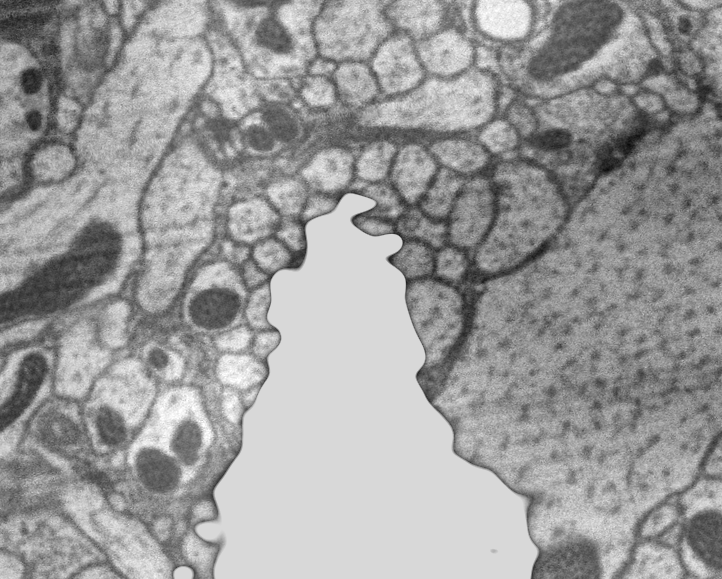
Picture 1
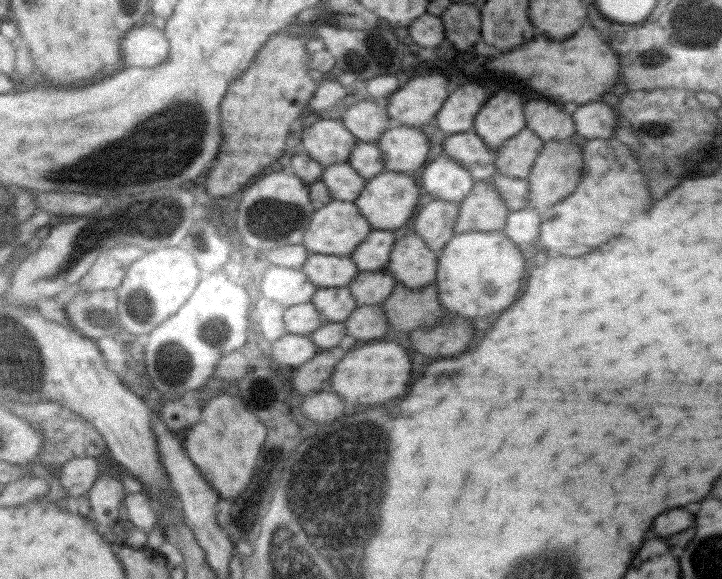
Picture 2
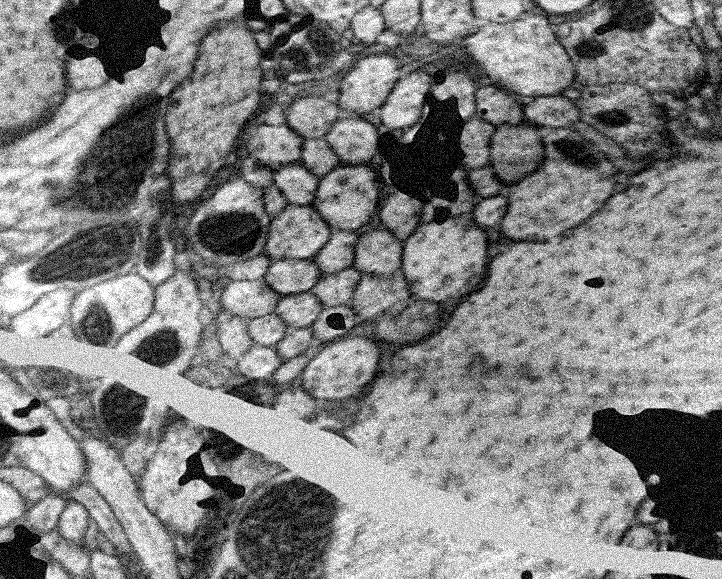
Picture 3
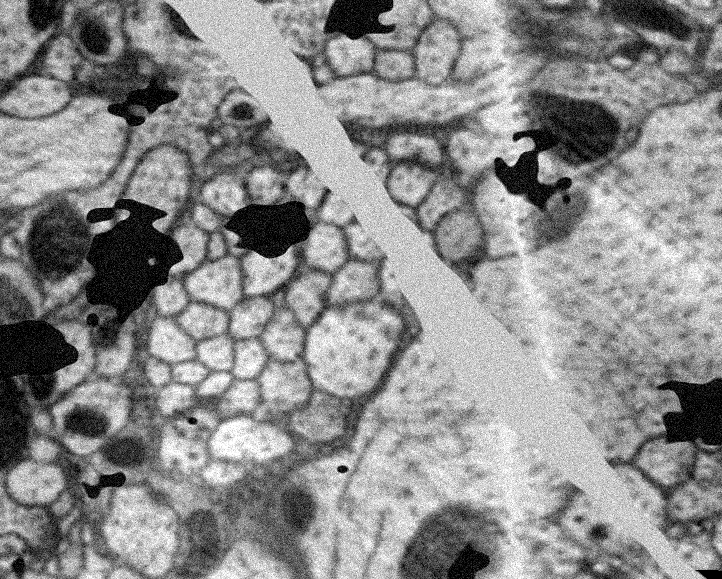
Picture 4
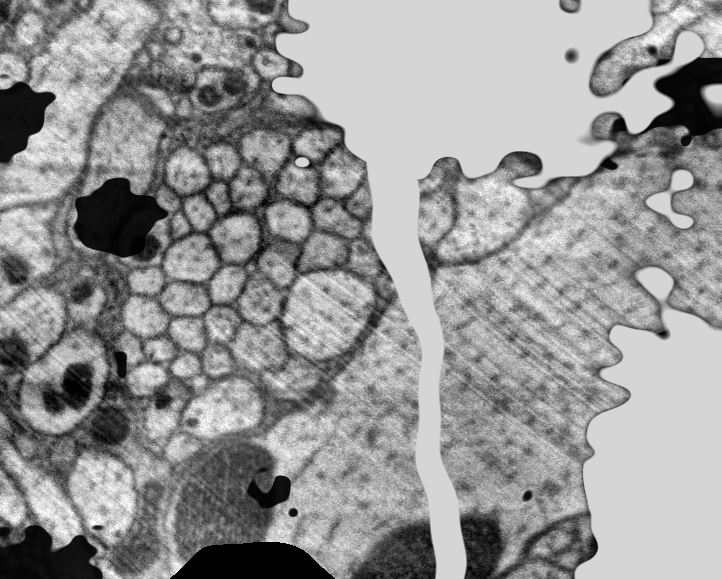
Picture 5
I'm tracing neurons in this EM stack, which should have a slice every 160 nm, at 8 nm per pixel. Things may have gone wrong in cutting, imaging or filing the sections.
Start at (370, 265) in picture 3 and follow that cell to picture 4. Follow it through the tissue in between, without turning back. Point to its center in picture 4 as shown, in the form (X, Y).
(283, 339)

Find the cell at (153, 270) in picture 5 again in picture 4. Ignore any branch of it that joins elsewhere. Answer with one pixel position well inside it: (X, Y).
(170, 297)

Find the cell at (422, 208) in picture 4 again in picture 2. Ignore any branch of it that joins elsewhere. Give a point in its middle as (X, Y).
(515, 158)

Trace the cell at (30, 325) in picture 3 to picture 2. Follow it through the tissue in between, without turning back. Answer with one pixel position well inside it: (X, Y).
(113, 265)

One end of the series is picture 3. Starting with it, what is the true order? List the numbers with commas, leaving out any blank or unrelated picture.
3, 2, 1, 5, 4

